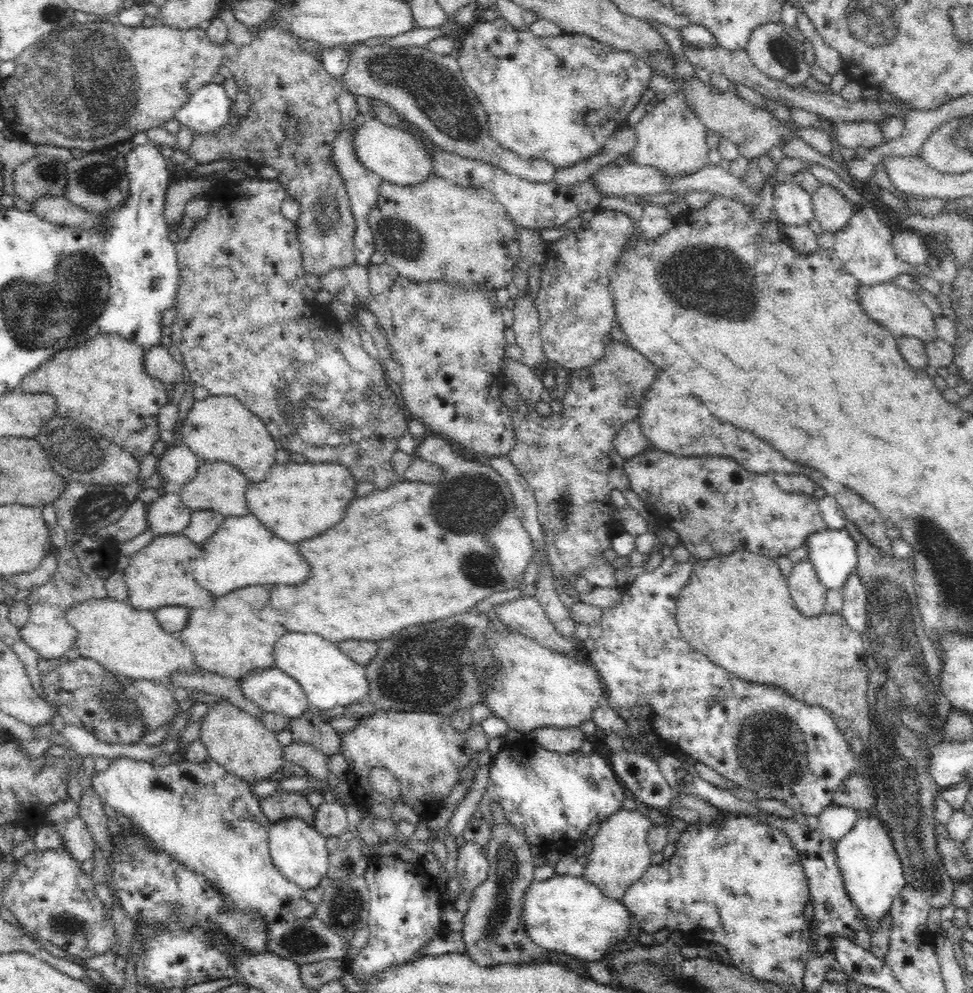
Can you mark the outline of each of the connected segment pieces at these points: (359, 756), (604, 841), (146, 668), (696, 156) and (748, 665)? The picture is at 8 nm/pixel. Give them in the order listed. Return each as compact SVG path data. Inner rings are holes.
M376 711L374 714L360 718L353 730L343 732L340 742L340 753L344 756L348 769L354 772L358 782L357 804L382 819L392 816L393 808L398 802L407 804L424 819L434 815L458 784L460 771L474 757L474 752L466 746L465 734L460 734L452 728L450 717L430 712ZM378 767L388 769L398 779L401 789L399 800L386 798L374 789L365 787L369 772Z
M620 809L605 817L599 823L599 830L592 834L592 849L586 854L588 860L581 876L592 884L599 885L608 896L623 900L628 886L634 884L651 866L650 856L653 852L648 834L652 828L654 826L650 824L650 820L640 812Z
M114 599L90 600L68 610L68 623L74 625L79 638L76 650L81 657L100 662L112 673L129 679L144 679L170 686L170 675L175 670L204 672L196 665L192 650L180 636L164 632L155 613L148 609L132 608L127 602Z
M676 94L667 95L662 101L654 101L646 115L635 124L636 144L633 150L633 162L642 166L652 166L666 173L668 177L678 179L699 172L710 164L706 134L709 132L703 123L688 109L686 101Z
M740 549L739 551L732 552L731 555L716 556L710 560L698 560L692 564L692 567L691 582L680 592L676 611L676 620L679 625L680 634L691 645L691 648L706 654L716 665L731 672L734 676L740 677L742 680L768 687L778 687L785 694L788 694L789 698L796 699L807 706L820 706L820 708L828 711L828 714L832 716L846 718L848 724L850 724L850 728L854 728L854 732L858 732L856 738L863 745L862 748L865 748L867 745L866 740L869 738L868 734L870 734L870 718L868 716L871 714L871 708L870 701L866 696L868 688L867 650L864 649L861 633L854 631L841 614L840 616L838 614L836 616L828 616L828 614L820 612L815 615L804 615L804 613L799 612L799 609L793 604L787 578L782 575L782 571L780 571L774 558L756 555Z

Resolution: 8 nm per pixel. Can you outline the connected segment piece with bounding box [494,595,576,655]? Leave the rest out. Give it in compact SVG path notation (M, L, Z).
M521 595L517 600L497 604L494 609L508 628L524 633L551 652L565 655L575 649L573 640L558 634L535 597Z

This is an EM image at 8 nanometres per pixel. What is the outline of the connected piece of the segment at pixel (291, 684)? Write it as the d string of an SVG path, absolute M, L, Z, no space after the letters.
M272 667L268 670L258 670L239 679L242 694L259 706L263 712L276 712L288 718L299 718L304 711L310 710L310 701L307 693L303 691L298 680L279 668Z

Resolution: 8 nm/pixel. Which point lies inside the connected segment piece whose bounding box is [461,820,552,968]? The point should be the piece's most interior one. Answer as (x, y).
(494, 934)

